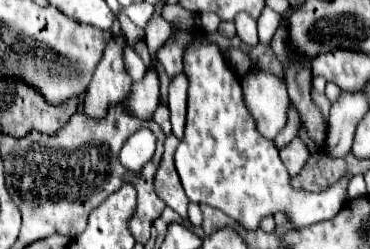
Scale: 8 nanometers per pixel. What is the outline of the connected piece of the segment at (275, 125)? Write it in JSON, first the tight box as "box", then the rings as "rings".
{"box":[241,70,291,140],"rings":[[[259,70],[243,76],[241,80],[243,96],[251,116],[257,122],[259,134],[263,134],[267,140],[273,140],[287,124],[287,110],[291,104],[285,78],[279,78],[267,70]]]}

